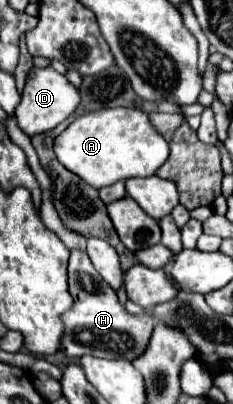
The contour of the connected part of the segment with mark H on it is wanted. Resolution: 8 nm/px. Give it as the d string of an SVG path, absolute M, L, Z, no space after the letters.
M78 250L70 252L68 292L72 294L74 304L66 314L62 314L64 334L60 340L60 350L64 350L68 358L90 354L110 360L134 360L138 354L142 354L156 324L154 318L150 318L150 310L140 316L128 314L120 306L116 292L94 270L88 254Z

